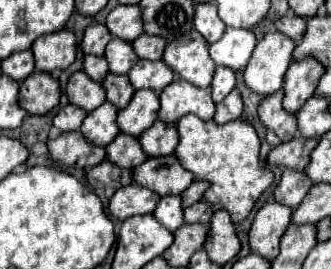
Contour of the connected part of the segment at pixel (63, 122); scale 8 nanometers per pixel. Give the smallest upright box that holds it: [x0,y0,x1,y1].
[53,104,87,132]

